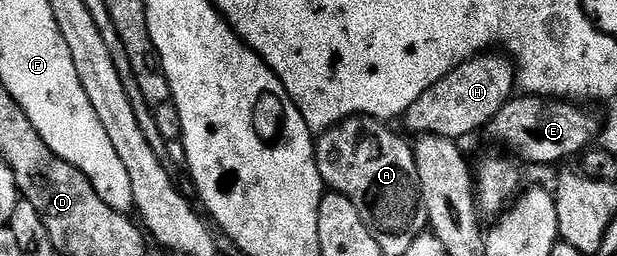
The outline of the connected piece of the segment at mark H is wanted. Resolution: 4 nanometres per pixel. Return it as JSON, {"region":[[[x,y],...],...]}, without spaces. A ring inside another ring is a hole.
{"region":[[[484,52],[470,58],[468,62],[462,62],[453,72],[449,72],[433,88],[429,88],[407,110],[405,121],[415,136],[436,134],[452,140],[464,140],[470,134],[475,134],[479,129],[490,127],[491,122],[501,112],[503,105],[510,100],[517,90],[517,71],[514,61],[510,57],[499,52]]]}

